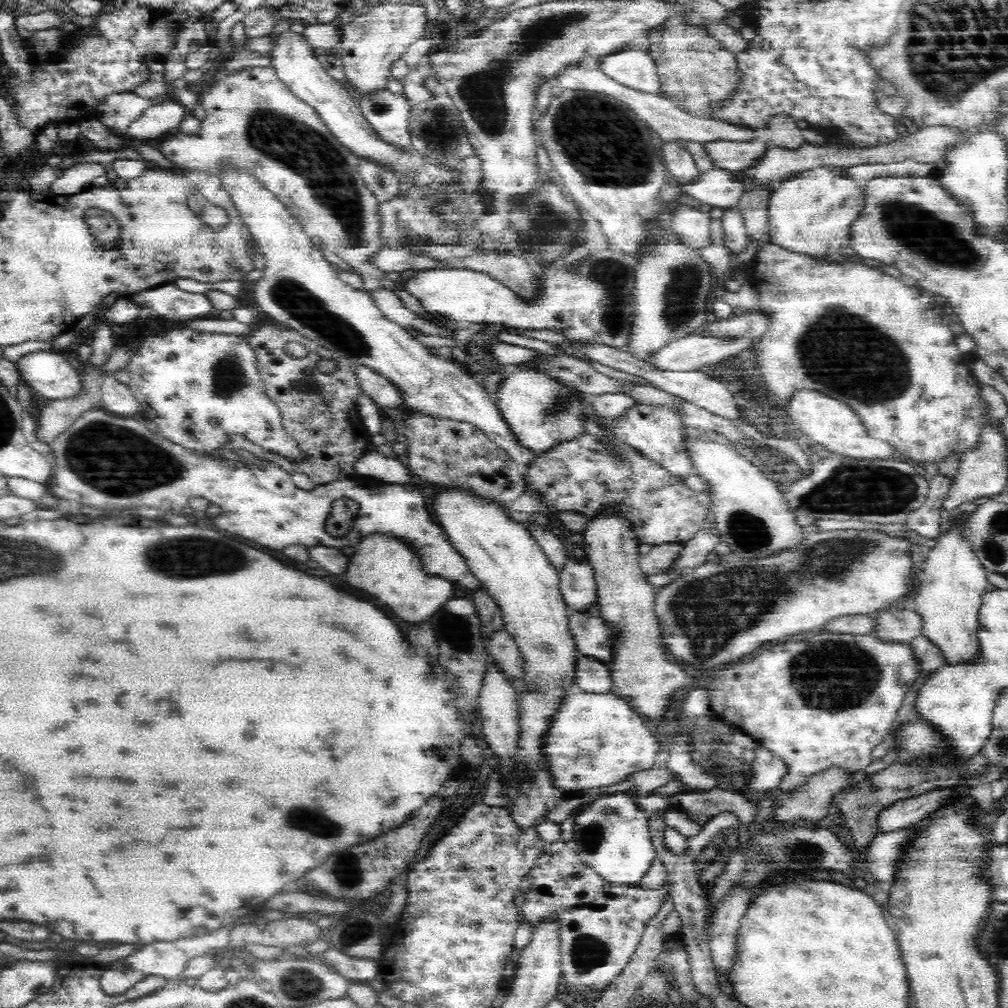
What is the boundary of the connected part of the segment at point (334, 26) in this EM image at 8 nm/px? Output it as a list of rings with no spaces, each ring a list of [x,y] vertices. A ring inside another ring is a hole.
[[[338,15],[330,22],[316,22],[306,24],[304,34],[308,43],[314,48],[320,48],[326,56],[338,55],[338,49],[342,46],[346,22],[340,22]]]

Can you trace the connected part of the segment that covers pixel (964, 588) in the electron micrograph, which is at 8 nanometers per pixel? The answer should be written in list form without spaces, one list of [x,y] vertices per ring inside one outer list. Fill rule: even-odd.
[[[958,524],[944,536],[938,537],[936,547],[929,551],[924,564],[911,610],[921,619],[921,635],[940,649],[948,666],[982,665],[983,651],[979,641],[979,610],[981,596],[990,589],[985,568],[974,557],[972,550],[958,537]]]

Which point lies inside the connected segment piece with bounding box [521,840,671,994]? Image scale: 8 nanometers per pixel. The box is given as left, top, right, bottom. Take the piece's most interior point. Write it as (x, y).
(603, 924)

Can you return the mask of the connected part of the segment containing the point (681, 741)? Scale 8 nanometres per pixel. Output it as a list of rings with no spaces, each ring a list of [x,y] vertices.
[[[688,735],[676,736],[667,761],[667,768],[673,771],[684,785],[693,790],[710,789],[715,783],[712,774],[706,772],[699,764],[696,764],[691,759],[690,752]]]

